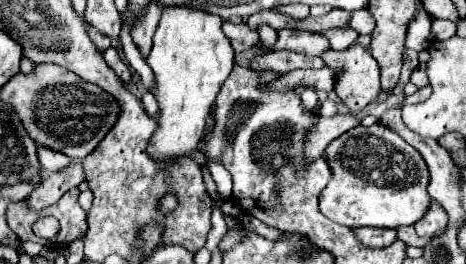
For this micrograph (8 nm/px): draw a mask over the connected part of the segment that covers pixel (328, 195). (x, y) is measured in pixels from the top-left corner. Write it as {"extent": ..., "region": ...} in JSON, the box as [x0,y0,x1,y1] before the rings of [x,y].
{"extent":[320,125,428,227],"region":[[[356,125],[326,149],[332,179],[320,193],[320,211],[346,227],[414,225],[428,211],[428,167],[412,145],[384,125]]]}

